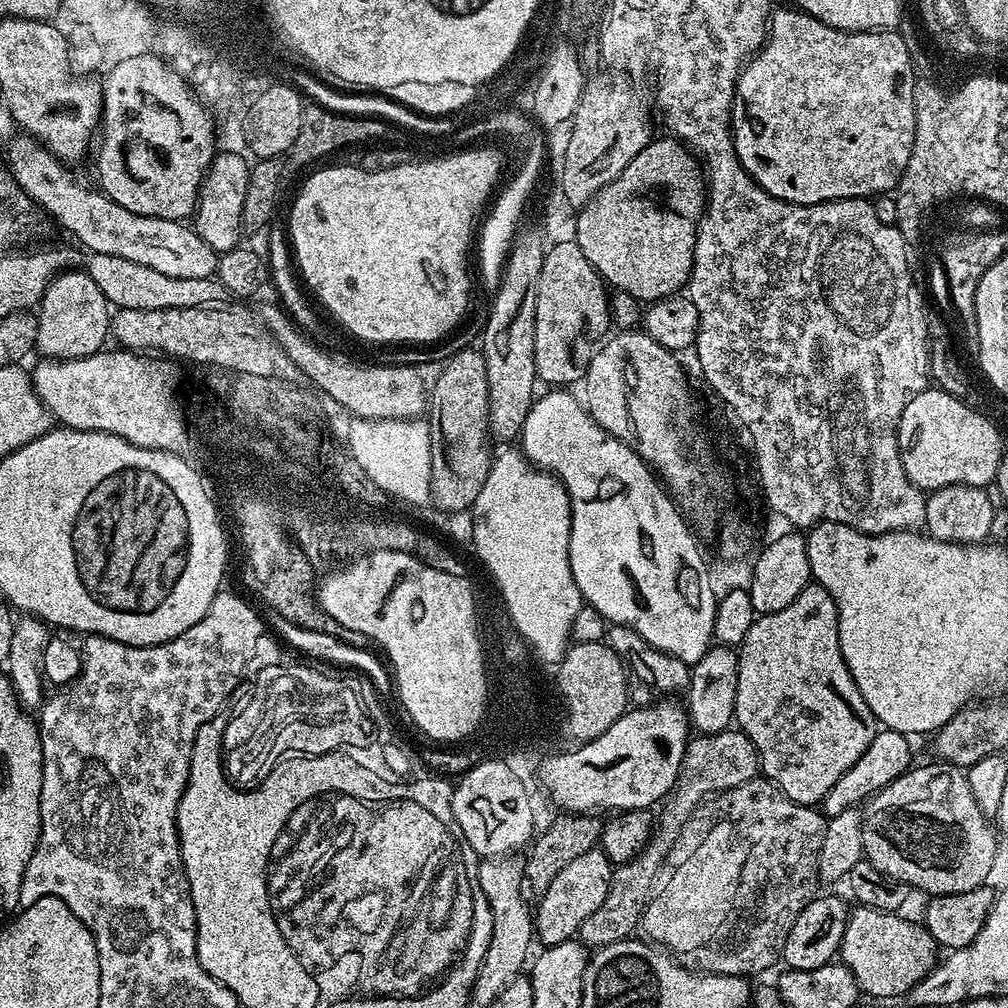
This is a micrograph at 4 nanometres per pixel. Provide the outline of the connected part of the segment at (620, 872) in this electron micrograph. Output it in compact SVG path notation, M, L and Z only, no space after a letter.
M729 730L713 736L693 735L688 741L688 748L684 751L676 784L659 805L660 816L658 812L648 845L633 860L619 865L613 871L606 902L602 902L602 906L598 906L598 910L594 910L594 914L590 914L586 922L582 922L578 933L579 943L583 944L585 949L595 950L610 946L619 940L629 939L635 933L632 931L635 928L637 931L641 927L644 908L652 896L656 875L660 873L669 850L674 846L682 826L692 817L692 813L716 793L725 792L734 786L742 786L742 782L757 779L759 772L760 759L756 747L745 732Z

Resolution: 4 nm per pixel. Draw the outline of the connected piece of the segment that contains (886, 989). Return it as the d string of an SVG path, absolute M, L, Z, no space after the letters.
M856 906L848 913L848 921L842 934L840 951L838 953L839 963L844 964L854 974L856 984L865 997L877 996L880 1000L892 1000L895 996L907 997L908 992L922 978L926 978L929 972L938 963L938 945L935 938L929 934L923 923L912 920L903 920L903 915L894 912L883 912L873 908Z

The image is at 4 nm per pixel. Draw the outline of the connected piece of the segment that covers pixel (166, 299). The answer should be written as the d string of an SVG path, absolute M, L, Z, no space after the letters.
M88 252L85 255L83 271L94 280L95 285L108 300L113 309L126 310L186 310L187 308L206 308L225 303L226 293L219 280L212 276L206 278L169 278L150 266L141 266L114 254Z

